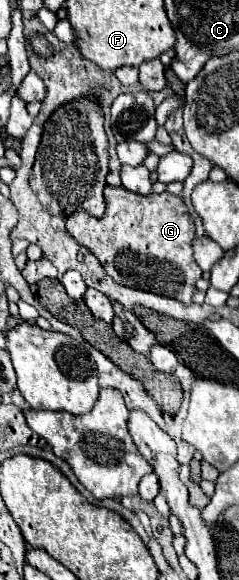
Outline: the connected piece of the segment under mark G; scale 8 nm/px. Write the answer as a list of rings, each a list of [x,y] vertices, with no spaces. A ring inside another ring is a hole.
[[[106,186],[104,200],[106,212],[100,220],[88,212],[68,216],[68,234],[100,260],[106,274],[114,282],[178,298],[186,306],[192,304],[194,284],[202,276],[202,270],[192,258],[190,242],[194,240],[194,220],[188,214],[182,196],[168,192],[142,196],[124,190],[124,186]]]

